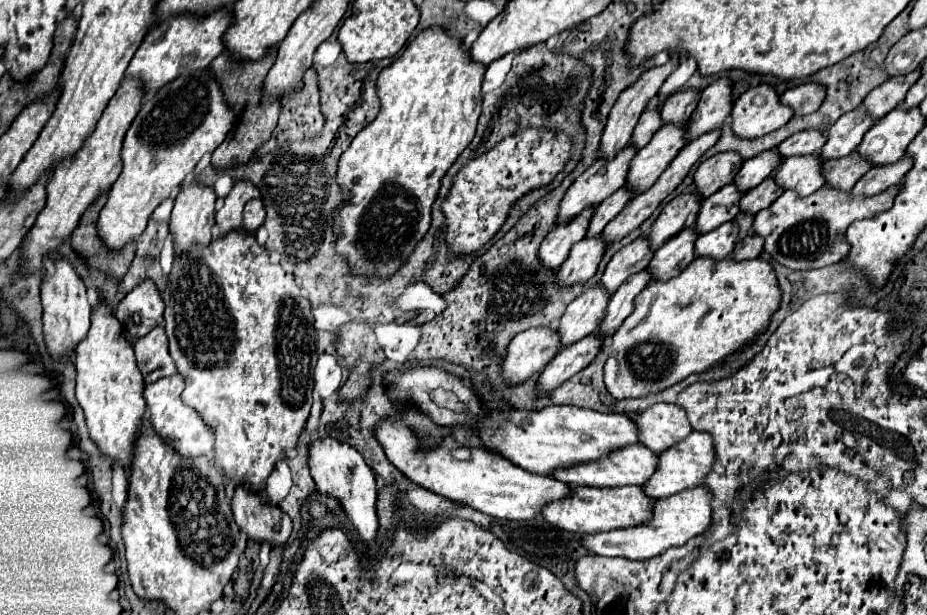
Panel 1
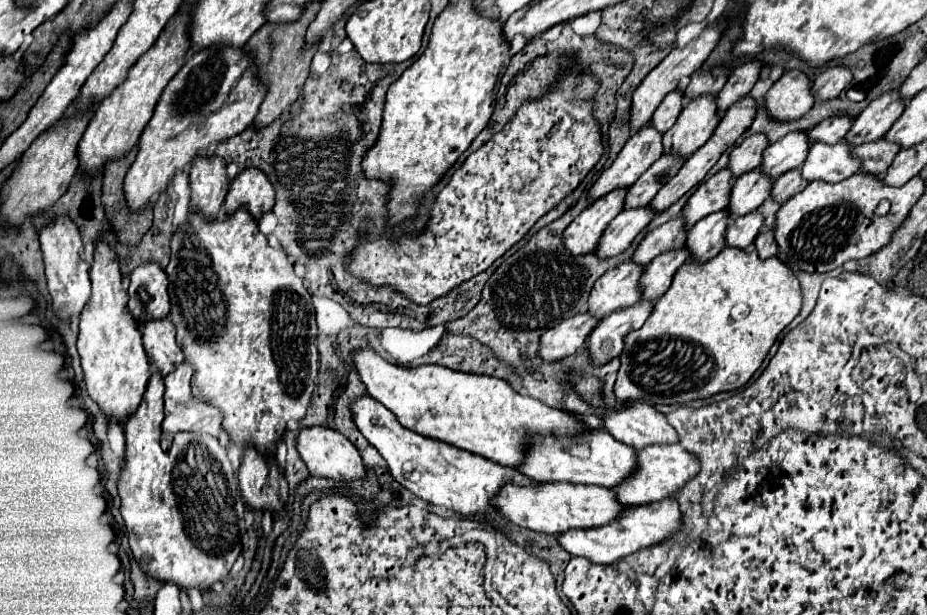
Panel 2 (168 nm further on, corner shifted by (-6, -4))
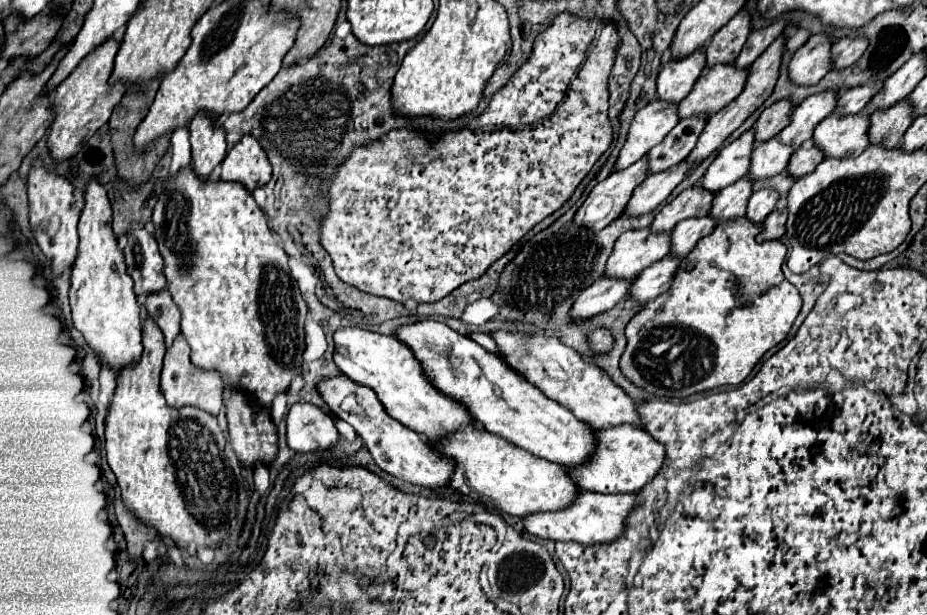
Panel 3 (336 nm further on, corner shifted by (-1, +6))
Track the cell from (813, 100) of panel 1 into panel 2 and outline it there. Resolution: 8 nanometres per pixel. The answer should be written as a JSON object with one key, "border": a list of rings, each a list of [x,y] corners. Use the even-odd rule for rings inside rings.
{"border":[[[834,65],[828,67],[826,71],[822,71],[812,87],[812,95],[816,97],[816,101],[830,101],[834,97],[838,97],[838,93],[852,81],[852,71],[850,67],[842,67],[842,65]]]}

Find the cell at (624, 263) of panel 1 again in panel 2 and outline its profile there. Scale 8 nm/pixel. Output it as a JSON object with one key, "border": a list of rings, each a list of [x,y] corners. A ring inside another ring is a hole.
{"border":[[[684,217],[670,219],[668,223],[652,229],[642,239],[642,243],[638,245],[632,259],[640,265],[646,265],[646,263],[650,263],[650,259],[660,255],[662,251],[670,251],[670,247],[684,247],[686,235],[688,235],[688,229],[684,223]]]}

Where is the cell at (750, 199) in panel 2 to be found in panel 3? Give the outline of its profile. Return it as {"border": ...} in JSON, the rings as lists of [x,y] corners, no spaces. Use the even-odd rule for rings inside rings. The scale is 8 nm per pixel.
{"border":[[[777,139],[757,145],[751,153],[751,167],[747,173],[749,179],[759,181],[759,179],[769,179],[783,173],[793,151],[795,151],[793,147],[781,145]]]}

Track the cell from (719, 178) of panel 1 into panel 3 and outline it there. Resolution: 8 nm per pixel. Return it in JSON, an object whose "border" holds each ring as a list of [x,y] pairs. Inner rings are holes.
{"border":[[[785,99],[785,101],[777,101],[771,107],[767,107],[755,127],[753,127],[753,135],[755,135],[755,143],[765,143],[773,137],[777,137],[777,133],[789,123],[789,115],[793,111],[793,105]]]}

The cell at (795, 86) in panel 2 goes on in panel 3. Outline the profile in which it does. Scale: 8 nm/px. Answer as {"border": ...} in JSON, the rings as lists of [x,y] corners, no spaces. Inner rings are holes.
{"border":[[[813,35],[789,63],[787,77],[795,85],[817,85],[831,71],[831,41],[821,35]]]}

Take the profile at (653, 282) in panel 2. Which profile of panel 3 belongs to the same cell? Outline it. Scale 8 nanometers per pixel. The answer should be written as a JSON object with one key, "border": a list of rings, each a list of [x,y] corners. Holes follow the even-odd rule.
{"border":[[[701,217],[701,219],[685,219],[681,223],[677,223],[671,231],[671,249],[669,255],[671,257],[685,257],[701,237],[709,235],[713,231],[717,223],[709,217]]]}

